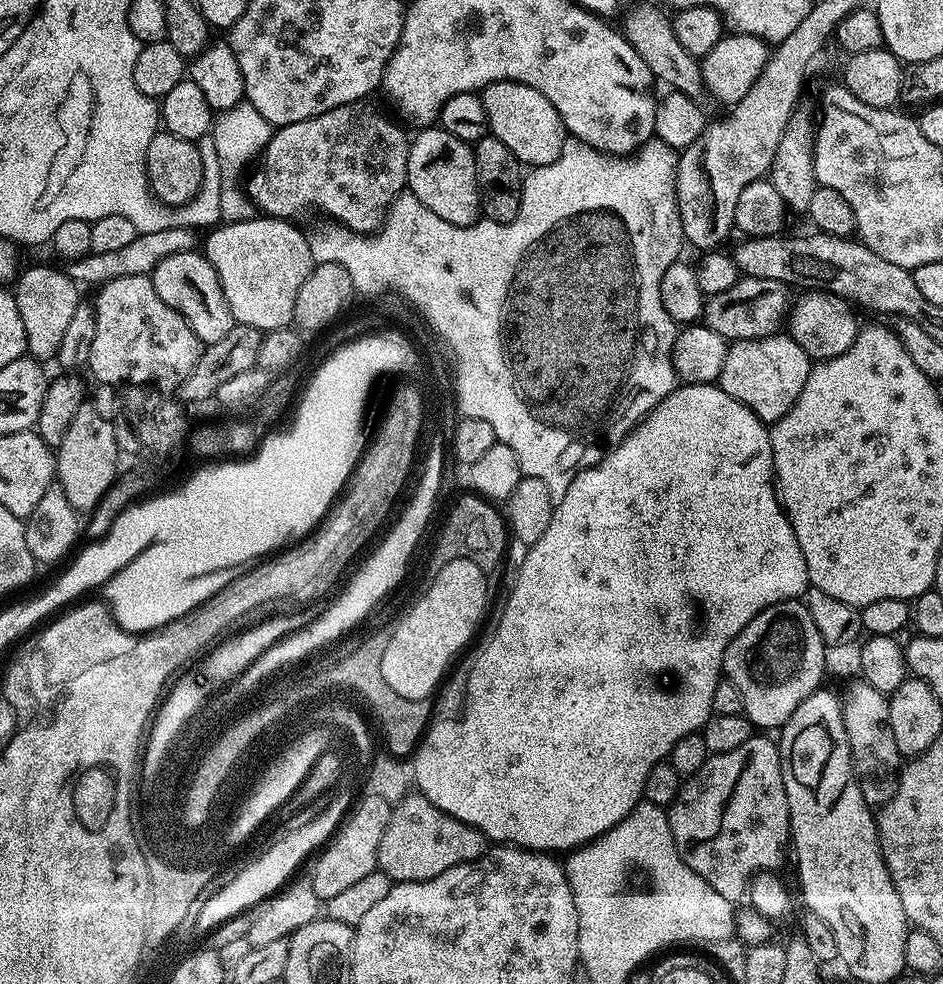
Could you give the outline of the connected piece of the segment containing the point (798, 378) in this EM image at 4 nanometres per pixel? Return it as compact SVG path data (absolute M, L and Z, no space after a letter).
M787 334L764 336L760 340L733 340L728 345L726 362L722 362L718 386L771 426L798 402L798 394L802 394L802 386L806 386L813 363L806 350Z

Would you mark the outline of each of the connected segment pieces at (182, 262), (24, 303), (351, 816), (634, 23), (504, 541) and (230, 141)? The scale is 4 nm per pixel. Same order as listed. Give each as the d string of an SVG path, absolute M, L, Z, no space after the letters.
M203 251L170 254L170 258L162 258L162 262L158 262L158 266L150 275L154 282L154 290L158 290L158 298L162 298L166 306L182 314L182 318L186 318L190 330L194 330L201 345L222 342L222 338L226 338L226 334L230 334L230 330L236 327L237 322L226 302L222 282Z
M40 264L37 268L25 267L17 275L14 281L14 295L18 302L18 314L22 314L22 327L26 330L26 346L28 347L27 355L37 362L45 362L59 353L62 346L62 337L66 334L66 325L69 324L70 318L74 318L74 310L82 302L80 296L81 289L76 281L69 278L67 271L56 268L47 268L46 265Z
M365 794L361 795L346 818L349 821L349 828L333 836L323 848L319 849L315 857L316 865L310 873L314 894L318 894L321 902L335 898L342 890L354 886L354 882L366 878L366 874L377 871L378 868L376 863L378 846L382 842L382 834L386 834L385 821L388 819L388 808L385 807L384 800L369 799Z
M636 4L624 12L624 25L622 31L624 37L638 50L638 58L646 62L650 74L660 83L660 80L673 92L686 94L691 100L699 101L700 95L705 95L704 79L700 74L700 60L697 57L686 54L674 38L674 30L669 13L663 7L655 8L652 4Z
M467 494L448 512L448 521L436 540L436 549L430 552L430 560L457 560L466 558L473 560L477 566L485 570L499 565L506 555L510 529L495 503L489 502L483 496Z
M247 102L235 104L213 119L210 141L216 151L216 160L220 163L220 214L225 221L253 219L254 201L243 187L236 188L236 179L243 174L244 164L250 163L252 159L253 163L263 153L273 131L273 125L268 124L266 118L262 118L262 114L258 114L258 110L254 110L254 106Z

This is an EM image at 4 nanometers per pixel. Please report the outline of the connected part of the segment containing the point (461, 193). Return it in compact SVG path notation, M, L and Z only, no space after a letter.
M429 126L415 133L408 149L408 182L407 191L413 192L438 218L454 226L465 228L481 219L480 187L476 177L476 163L472 153L473 145L446 134L439 126Z

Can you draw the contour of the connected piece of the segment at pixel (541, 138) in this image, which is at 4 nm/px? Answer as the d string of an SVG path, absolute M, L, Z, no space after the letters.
M499 80L482 89L482 95L489 133L500 139L508 147L510 154L520 160L521 165L529 169L541 168L554 162L558 154L562 154L566 139L564 123L558 110L550 106L550 98L546 98L546 94L538 94L534 86L526 86L522 82Z

